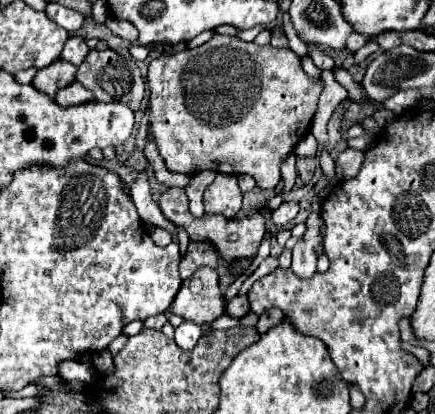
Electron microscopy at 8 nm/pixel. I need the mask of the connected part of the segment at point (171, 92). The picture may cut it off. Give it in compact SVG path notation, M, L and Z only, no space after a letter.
M215 34L211 40L207 40L203 46L193 48L193 50L181 50L173 56L159 56L149 64L149 128L153 132L153 138L159 146L159 154L165 160L165 166L169 172L181 172L181 174L197 174L201 170L213 170L219 172L219 166L225 164L225 174L249 174L251 178L255 178L257 186L263 190L273 190L279 180L281 180L281 170L279 164L293 152L295 144L311 132L311 120L317 112L317 102L319 102L319 94L323 90L323 80L321 78L309 78L299 62L299 56L289 50L289 48L273 48L273 46L257 46L255 42L243 42L235 36L221 36Z

